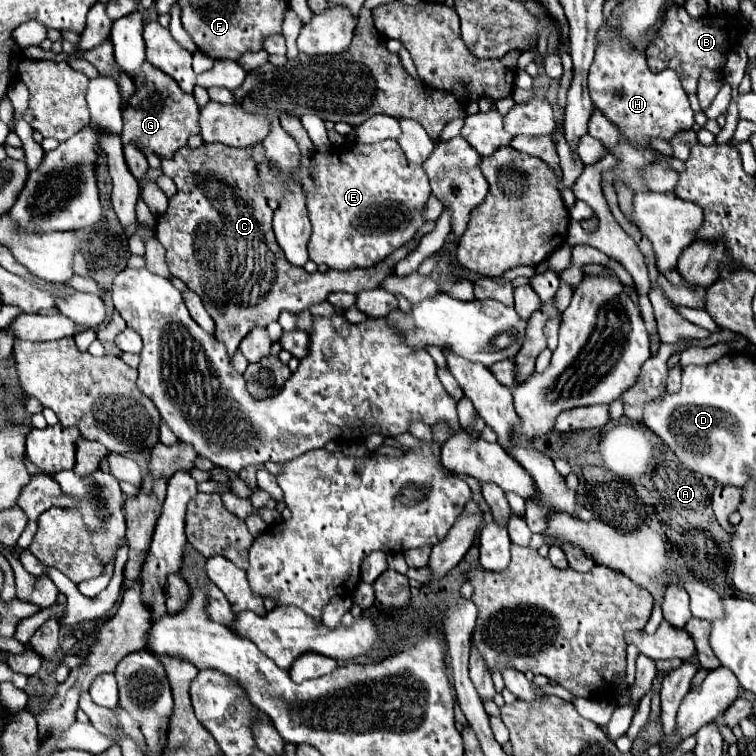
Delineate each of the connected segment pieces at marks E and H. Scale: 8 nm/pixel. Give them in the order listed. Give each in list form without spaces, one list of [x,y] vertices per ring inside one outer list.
[[[386,139],[374,145],[352,143],[352,149],[338,149],[330,153],[318,153],[318,163],[310,169],[302,167],[300,181],[306,193],[308,219],[312,233],[308,239],[308,255],[314,263],[324,263],[330,269],[366,269],[382,263],[390,253],[408,243],[416,231],[424,225],[422,211],[430,197],[428,177],[422,165],[410,163],[394,139]]]
[[[602,43],[596,49],[594,63],[590,65],[588,89],[594,107],[598,107],[612,125],[620,131],[620,141],[610,153],[618,159],[618,165],[602,173],[602,181],[622,181],[632,193],[650,191],[642,179],[642,169],[652,163],[654,149],[650,139],[658,137],[670,141],[678,131],[692,129],[694,113],[688,103],[688,95],[680,85],[680,77],[672,69],[652,73],[646,55],[626,43]]]

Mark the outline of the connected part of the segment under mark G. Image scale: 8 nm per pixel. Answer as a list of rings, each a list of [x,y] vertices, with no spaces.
[[[148,61],[142,65],[142,71],[134,77],[136,93],[130,97],[128,107],[122,109],[122,143],[134,143],[144,155],[154,153],[158,157],[172,159],[176,149],[188,143],[190,135],[198,133],[198,105],[192,95],[186,95],[174,79],[158,71]]]

